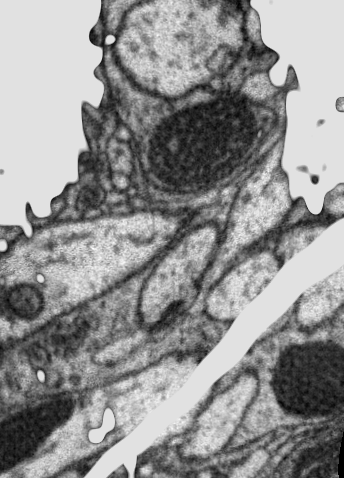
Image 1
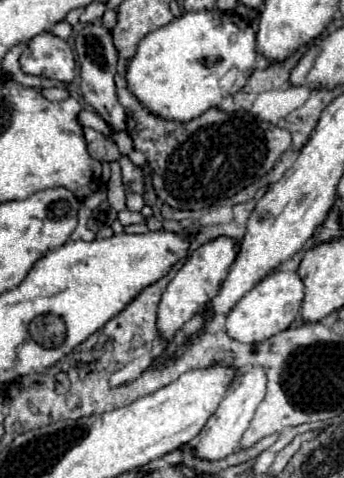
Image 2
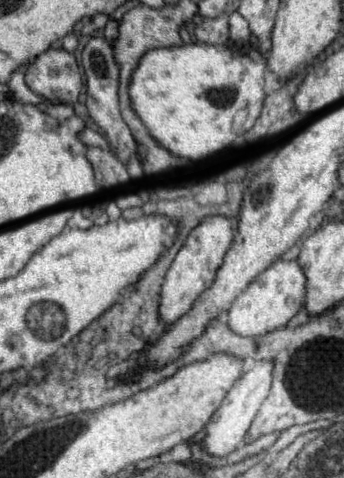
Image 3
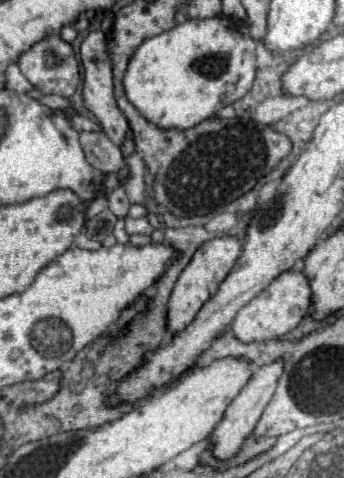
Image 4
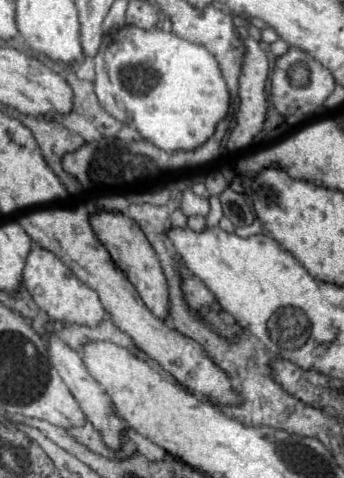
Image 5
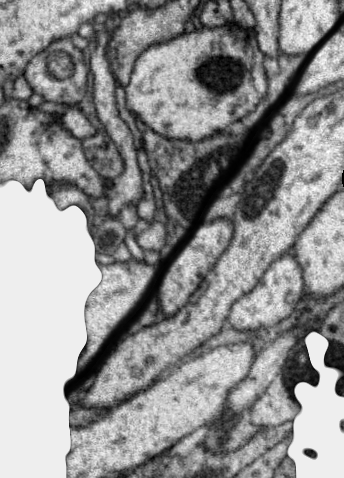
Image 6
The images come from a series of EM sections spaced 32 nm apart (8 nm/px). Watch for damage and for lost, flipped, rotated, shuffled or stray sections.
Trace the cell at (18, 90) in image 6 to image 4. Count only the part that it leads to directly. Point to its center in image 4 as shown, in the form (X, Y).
(16, 82)

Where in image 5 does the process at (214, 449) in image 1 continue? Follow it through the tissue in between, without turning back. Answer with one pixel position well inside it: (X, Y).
(96, 407)

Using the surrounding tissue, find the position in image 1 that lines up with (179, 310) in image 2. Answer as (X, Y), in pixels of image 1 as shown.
(163, 292)

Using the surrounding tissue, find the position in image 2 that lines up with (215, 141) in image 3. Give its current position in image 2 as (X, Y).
(201, 102)

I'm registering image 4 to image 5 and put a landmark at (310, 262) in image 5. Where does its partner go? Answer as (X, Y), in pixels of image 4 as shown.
(28, 273)

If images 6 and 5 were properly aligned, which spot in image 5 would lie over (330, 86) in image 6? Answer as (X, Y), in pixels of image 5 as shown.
(9, 108)

